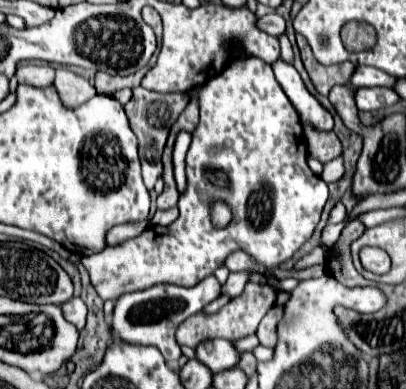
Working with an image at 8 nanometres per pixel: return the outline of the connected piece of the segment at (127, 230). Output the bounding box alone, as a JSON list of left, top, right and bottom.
[106,220,150,246]

